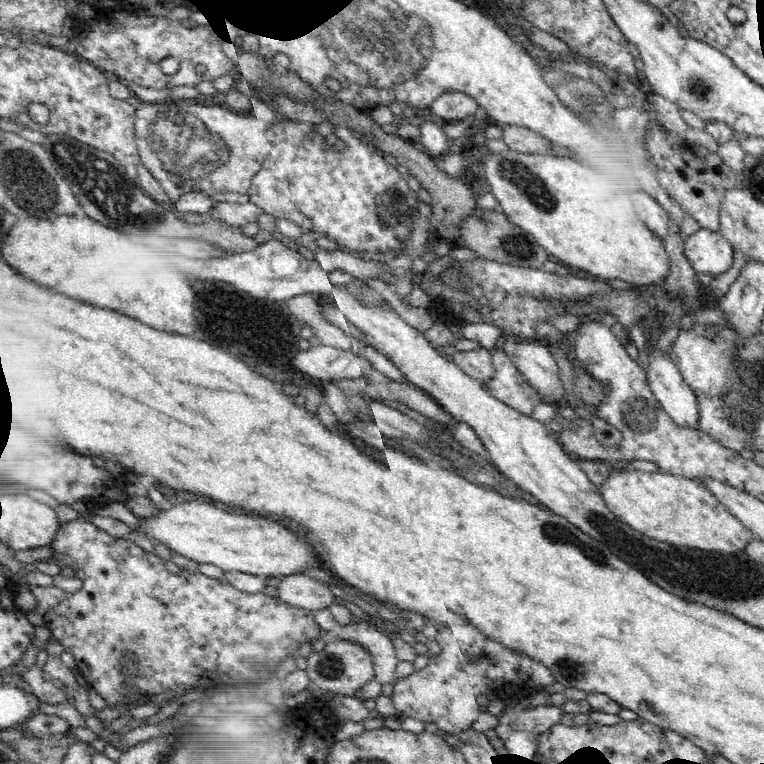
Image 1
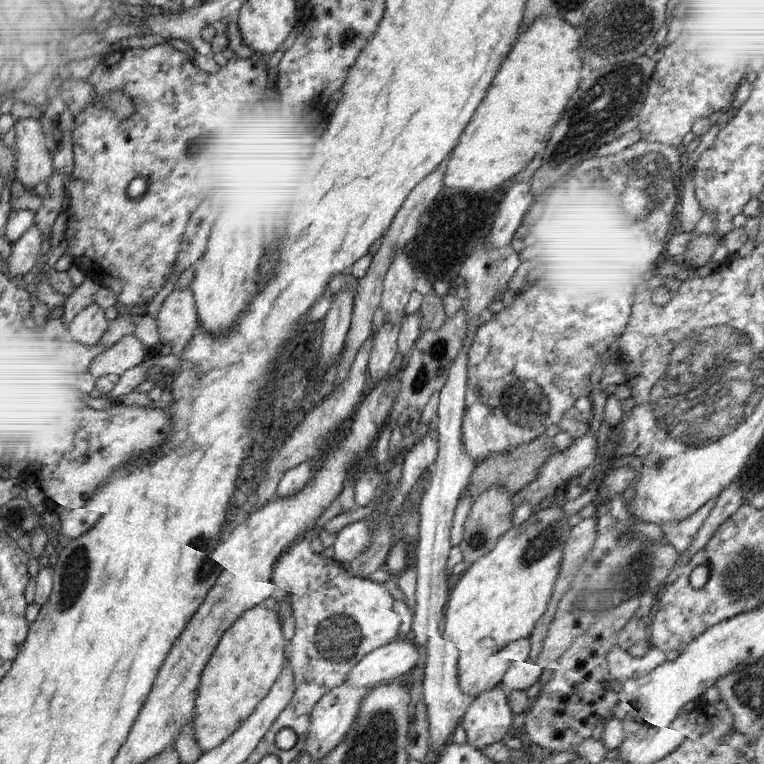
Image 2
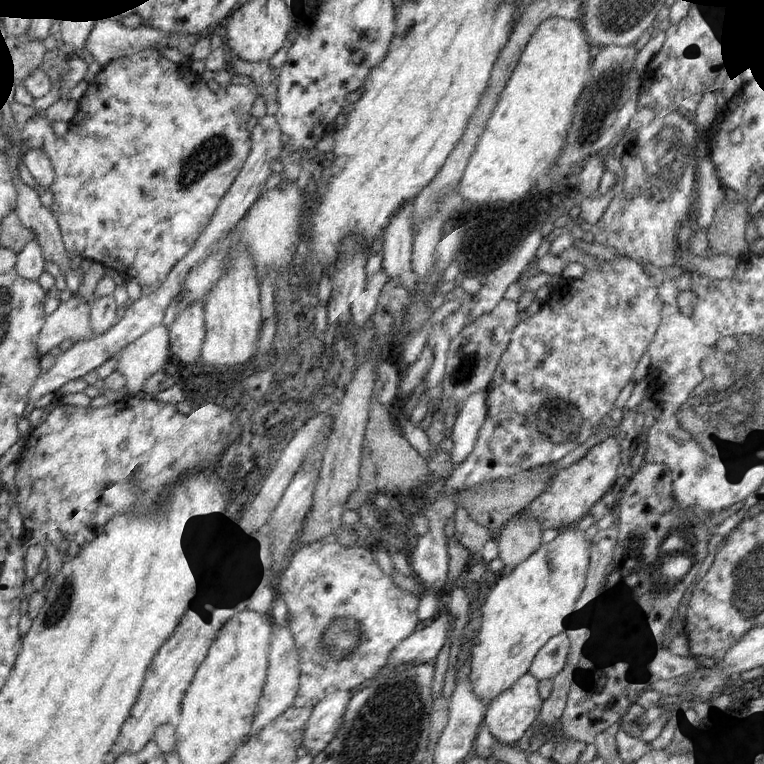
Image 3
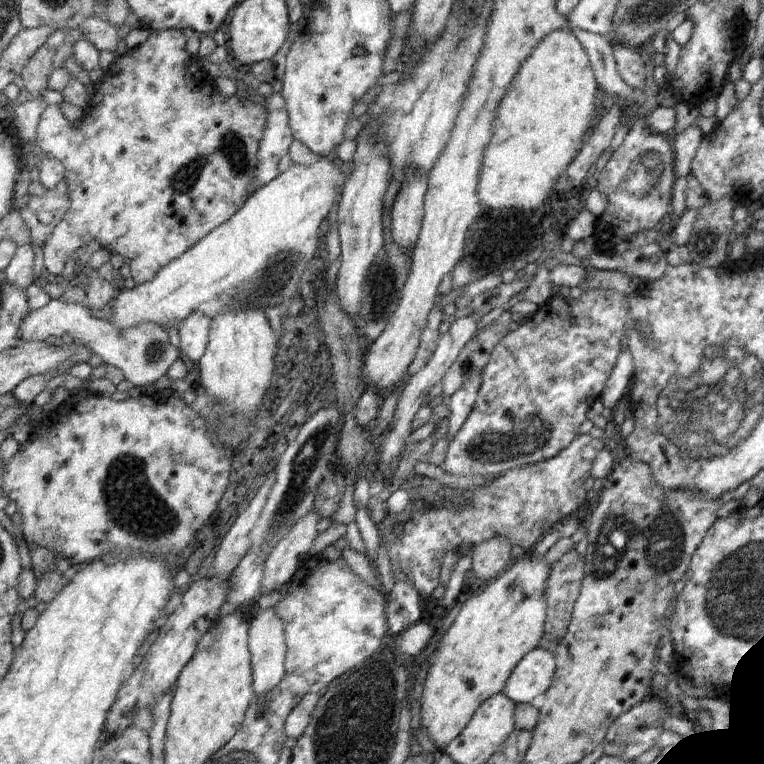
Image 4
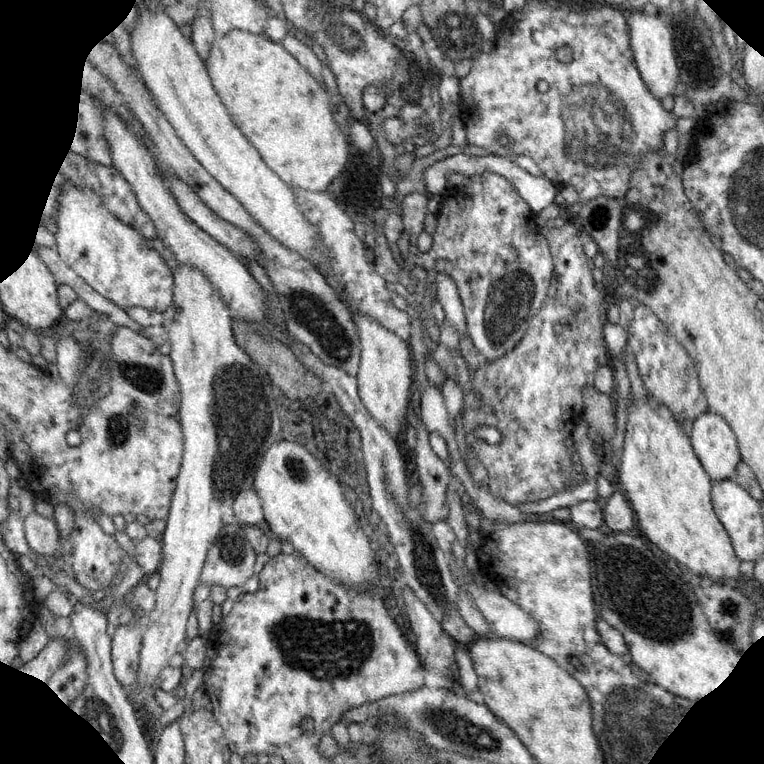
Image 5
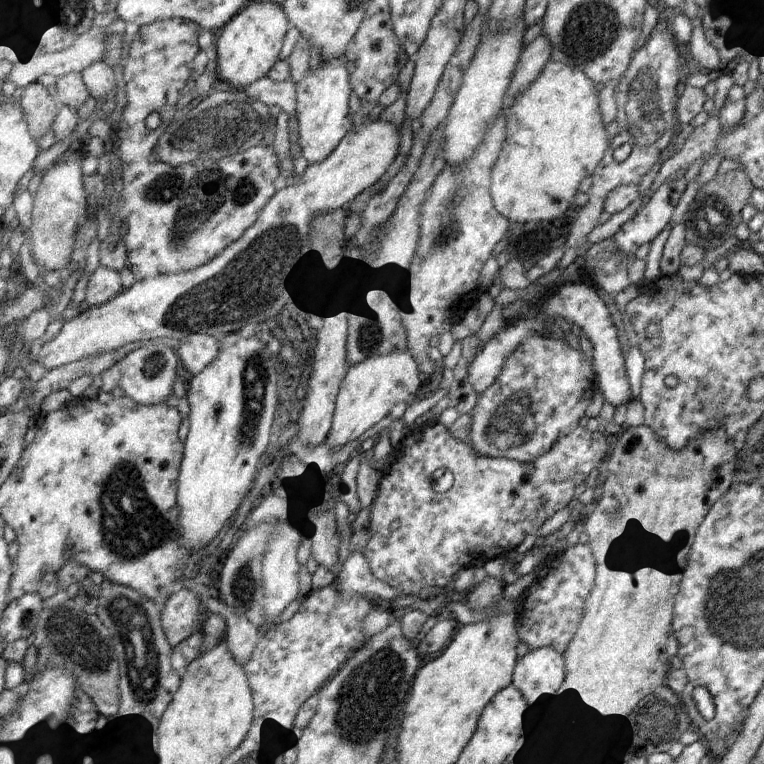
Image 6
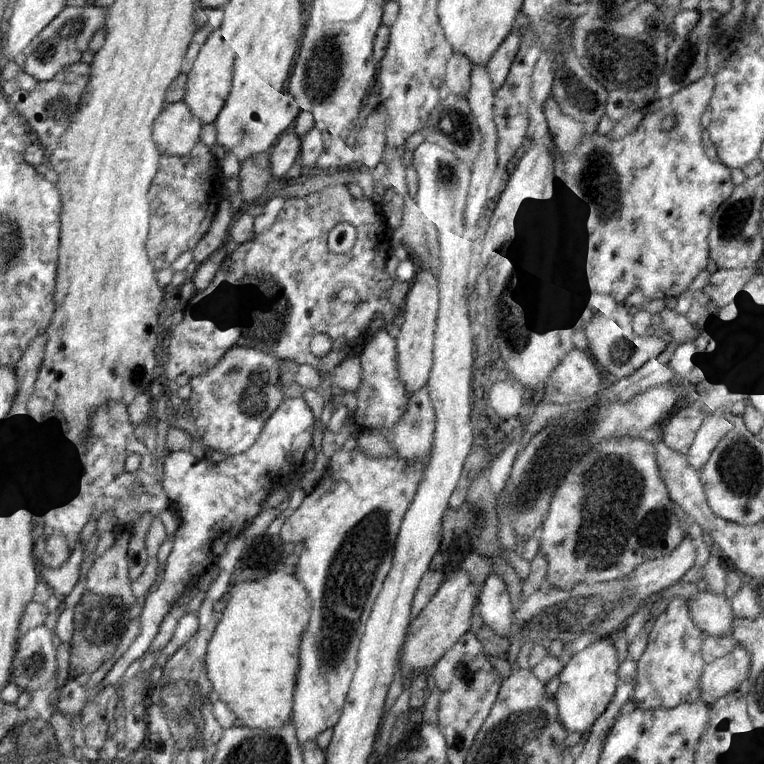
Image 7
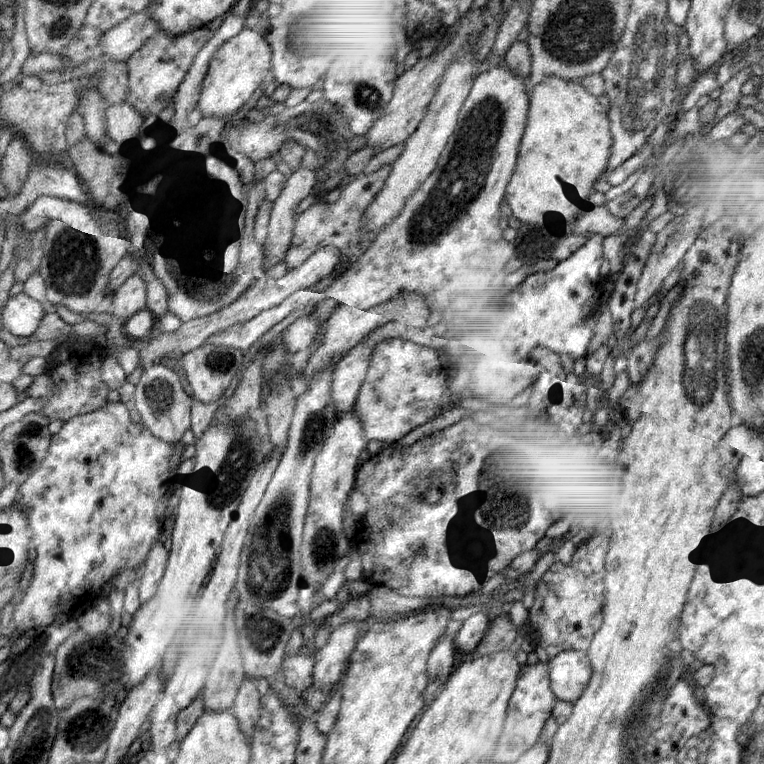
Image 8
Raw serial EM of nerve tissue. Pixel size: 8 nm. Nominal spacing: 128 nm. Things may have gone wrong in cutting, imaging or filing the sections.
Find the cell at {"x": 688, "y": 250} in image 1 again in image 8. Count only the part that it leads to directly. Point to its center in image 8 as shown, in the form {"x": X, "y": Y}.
{"x": 533, "y": 704}

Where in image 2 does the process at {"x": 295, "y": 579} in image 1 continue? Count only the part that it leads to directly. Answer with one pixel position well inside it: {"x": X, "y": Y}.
{"x": 178, "y": 322}

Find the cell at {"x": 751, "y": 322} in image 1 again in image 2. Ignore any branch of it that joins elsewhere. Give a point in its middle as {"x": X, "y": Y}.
{"x": 462, "y": 762}

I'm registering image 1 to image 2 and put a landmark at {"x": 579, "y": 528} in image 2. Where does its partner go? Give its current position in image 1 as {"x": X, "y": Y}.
{"x": 520, "y": 152}

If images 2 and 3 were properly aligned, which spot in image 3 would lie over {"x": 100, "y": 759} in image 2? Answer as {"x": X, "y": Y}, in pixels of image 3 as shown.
{"x": 91, "y": 763}

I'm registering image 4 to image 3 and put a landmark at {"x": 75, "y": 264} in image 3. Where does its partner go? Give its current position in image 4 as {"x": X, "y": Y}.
{"x": 72, "y": 255}

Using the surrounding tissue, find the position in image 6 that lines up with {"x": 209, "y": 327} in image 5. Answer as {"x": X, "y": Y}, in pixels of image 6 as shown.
{"x": 320, "y": 199}

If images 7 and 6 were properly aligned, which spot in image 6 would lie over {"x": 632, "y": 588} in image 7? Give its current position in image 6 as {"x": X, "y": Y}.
{"x": 183, "y": 142}

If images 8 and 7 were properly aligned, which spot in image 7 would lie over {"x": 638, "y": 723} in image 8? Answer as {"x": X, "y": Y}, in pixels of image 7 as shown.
{"x": 78, "y": 99}

